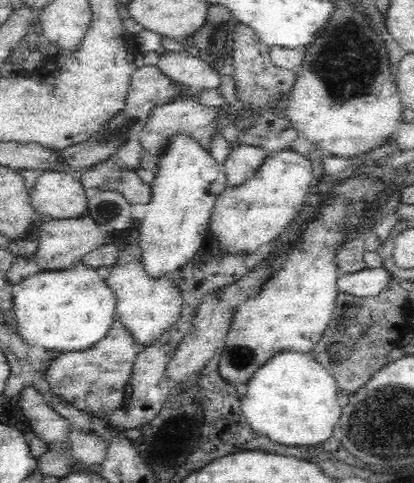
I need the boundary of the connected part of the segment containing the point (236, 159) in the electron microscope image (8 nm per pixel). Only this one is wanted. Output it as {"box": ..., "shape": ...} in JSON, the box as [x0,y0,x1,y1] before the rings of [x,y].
{"box":[225,144,268,187],"shape":[[[237,144],[225,161],[225,176],[227,177],[227,187],[234,187],[244,183],[255,171],[264,163],[268,157],[263,146]]]}

